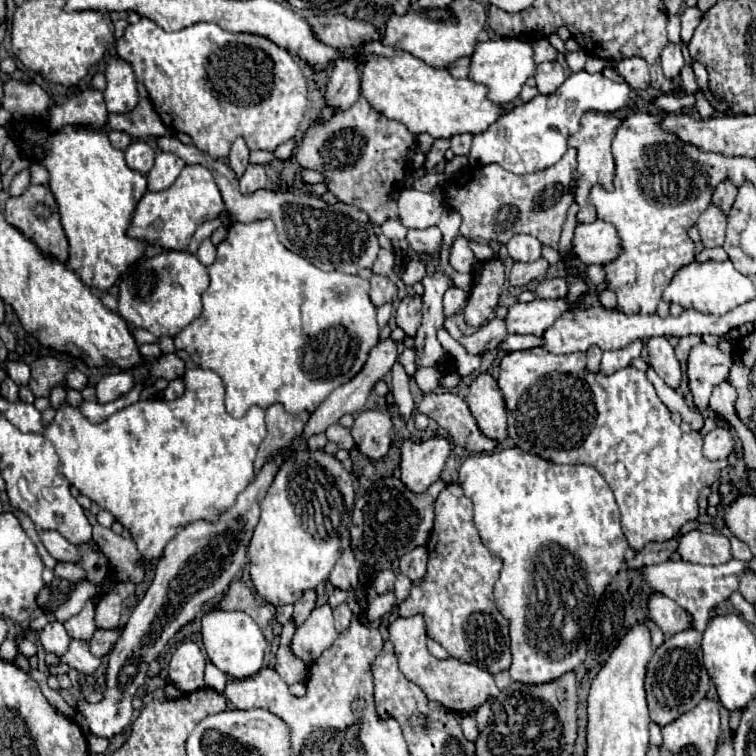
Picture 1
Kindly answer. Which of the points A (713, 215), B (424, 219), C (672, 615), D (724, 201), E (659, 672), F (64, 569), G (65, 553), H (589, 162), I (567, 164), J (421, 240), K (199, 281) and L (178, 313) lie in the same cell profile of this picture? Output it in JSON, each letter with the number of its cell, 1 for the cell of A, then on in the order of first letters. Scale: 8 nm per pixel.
{"A":1,"B":2,"C":3,"D":4,"E":5,"F":6,"G":7,"H":8,"I":9,"J":10,"K":11,"L":11}

